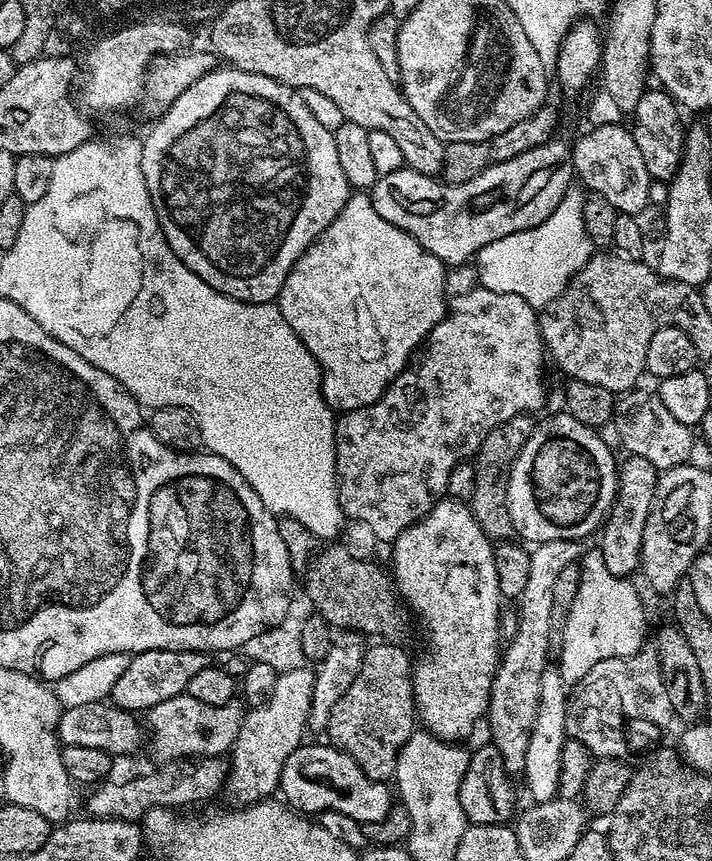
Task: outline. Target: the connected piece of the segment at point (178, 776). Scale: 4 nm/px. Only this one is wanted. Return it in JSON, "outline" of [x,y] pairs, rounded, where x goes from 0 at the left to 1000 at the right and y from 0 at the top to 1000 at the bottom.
{"outline":[[[258,879],[226,886],[222,893],[183,906],[147,907],[133,914],[124,929],[122,943],[133,951],[198,954],[213,938],[257,938],[264,934],[287,931],[312,920],[320,905],[322,884],[316,879]]]}

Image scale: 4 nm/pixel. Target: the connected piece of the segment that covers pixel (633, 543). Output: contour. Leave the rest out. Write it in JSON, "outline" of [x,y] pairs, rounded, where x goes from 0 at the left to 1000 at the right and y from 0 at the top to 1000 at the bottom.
{"outline":[[[878,528],[875,533],[869,535],[865,546],[865,577],[840,618],[840,640],[857,667],[882,671],[899,657],[902,619],[907,616],[907,602],[913,602],[913,588],[919,583],[919,569],[924,564],[927,549],[909,532]]]}

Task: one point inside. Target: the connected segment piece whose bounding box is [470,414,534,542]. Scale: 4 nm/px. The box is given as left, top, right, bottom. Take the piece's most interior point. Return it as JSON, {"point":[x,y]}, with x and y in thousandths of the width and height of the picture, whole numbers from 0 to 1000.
{"point":[695,532]}

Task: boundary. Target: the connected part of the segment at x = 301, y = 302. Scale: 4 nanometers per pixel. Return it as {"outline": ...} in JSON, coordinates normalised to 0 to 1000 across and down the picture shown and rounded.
{"outline":[[[500,221],[490,226],[480,244],[475,244],[469,258],[463,258],[463,262],[458,262],[458,267],[452,267],[448,276],[419,300],[419,304],[407,314],[390,345],[396,369],[402,369],[402,374],[407,374],[407,383],[413,383],[413,388],[419,388],[419,393],[427,398],[430,407],[435,407],[435,411],[449,423],[449,452],[462,474],[478,481],[513,474],[524,469],[549,448],[551,440],[579,417],[584,405],[596,398],[604,382],[624,368],[626,361],[625,315],[626,308],[614,297],[600,293],[579,273],[567,269],[559,262],[542,258],[542,253],[537,253],[537,249],[531,249],[531,244],[525,244],[522,229],[515,222]]]}

